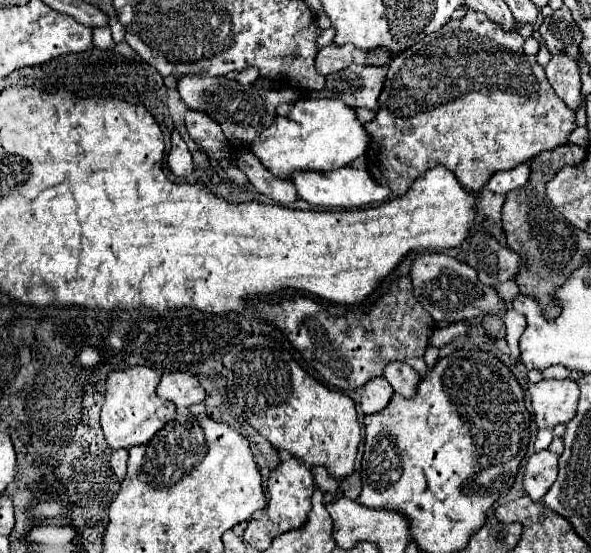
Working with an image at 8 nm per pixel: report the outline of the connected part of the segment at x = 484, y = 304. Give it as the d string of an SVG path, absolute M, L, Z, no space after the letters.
M442 252L418 254L412 260L410 278L414 286L414 296L434 320L444 320L444 318L452 322L472 320L472 318L480 320L484 314L490 314L490 312L504 314L506 310L506 302L496 294L496 290L476 280L474 268L470 268L468 264L448 254L442 254Z

